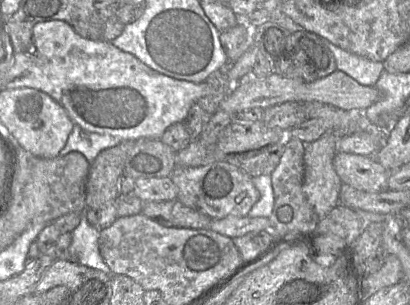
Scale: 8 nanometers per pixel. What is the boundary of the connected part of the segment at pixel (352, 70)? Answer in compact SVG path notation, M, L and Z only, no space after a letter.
M324 39L326 46L332 52L336 68L346 73L359 84L364 86L374 86L383 73L383 63L371 61L348 52L330 41Z

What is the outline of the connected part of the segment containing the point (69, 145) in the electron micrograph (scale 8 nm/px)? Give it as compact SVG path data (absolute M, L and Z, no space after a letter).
M74 123L64 148L59 156L65 156L70 152L80 152L85 156L90 165L97 155L104 149L118 145L122 140L108 134L88 132Z

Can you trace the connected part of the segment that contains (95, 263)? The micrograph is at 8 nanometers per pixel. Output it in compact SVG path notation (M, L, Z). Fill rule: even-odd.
M85 207L81 212L79 225L71 232L72 240L66 252L66 257L81 265L112 275L111 269L105 263L99 251L100 230L91 226L87 220L86 211L88 209L89 207Z

